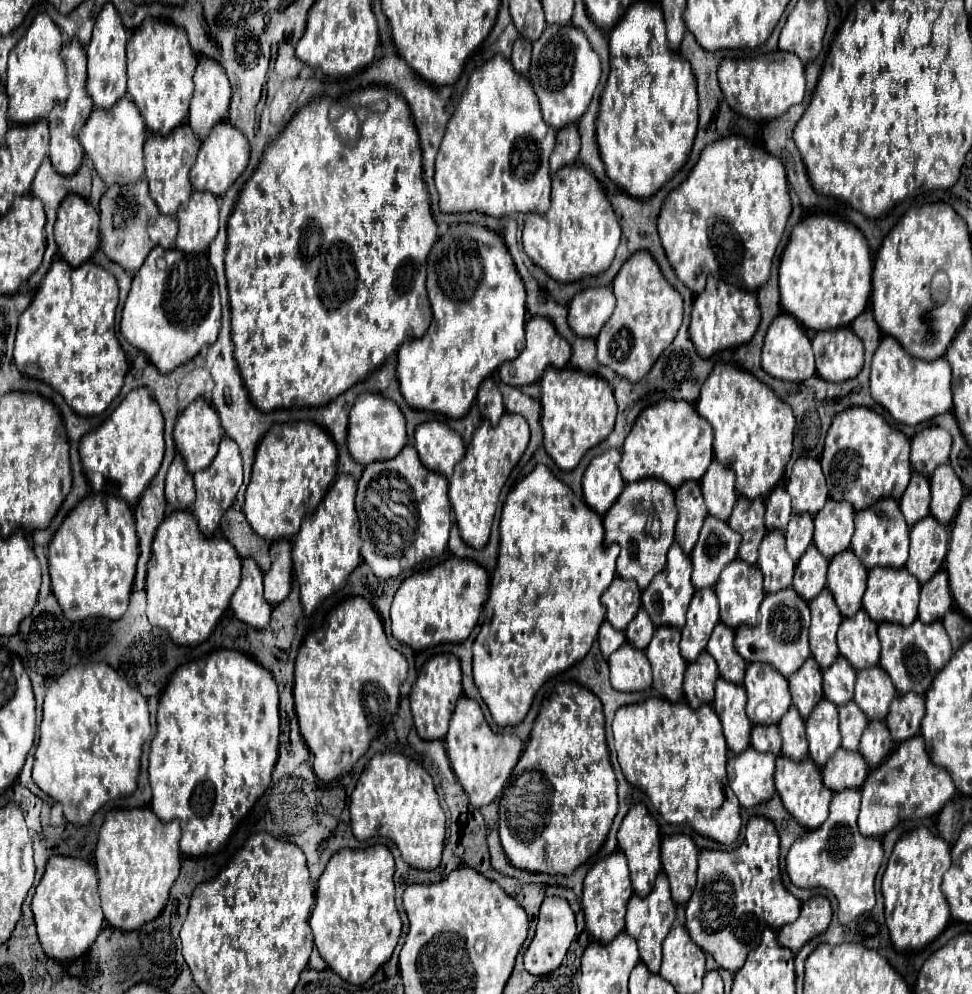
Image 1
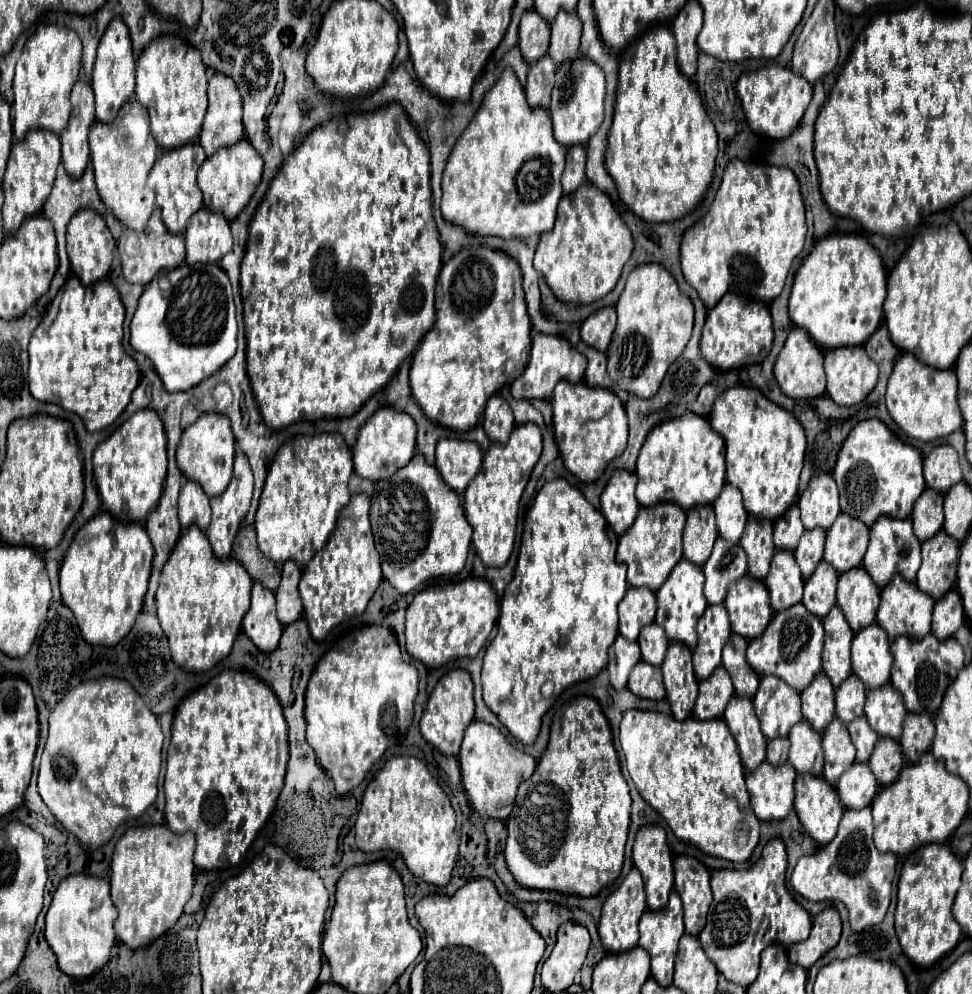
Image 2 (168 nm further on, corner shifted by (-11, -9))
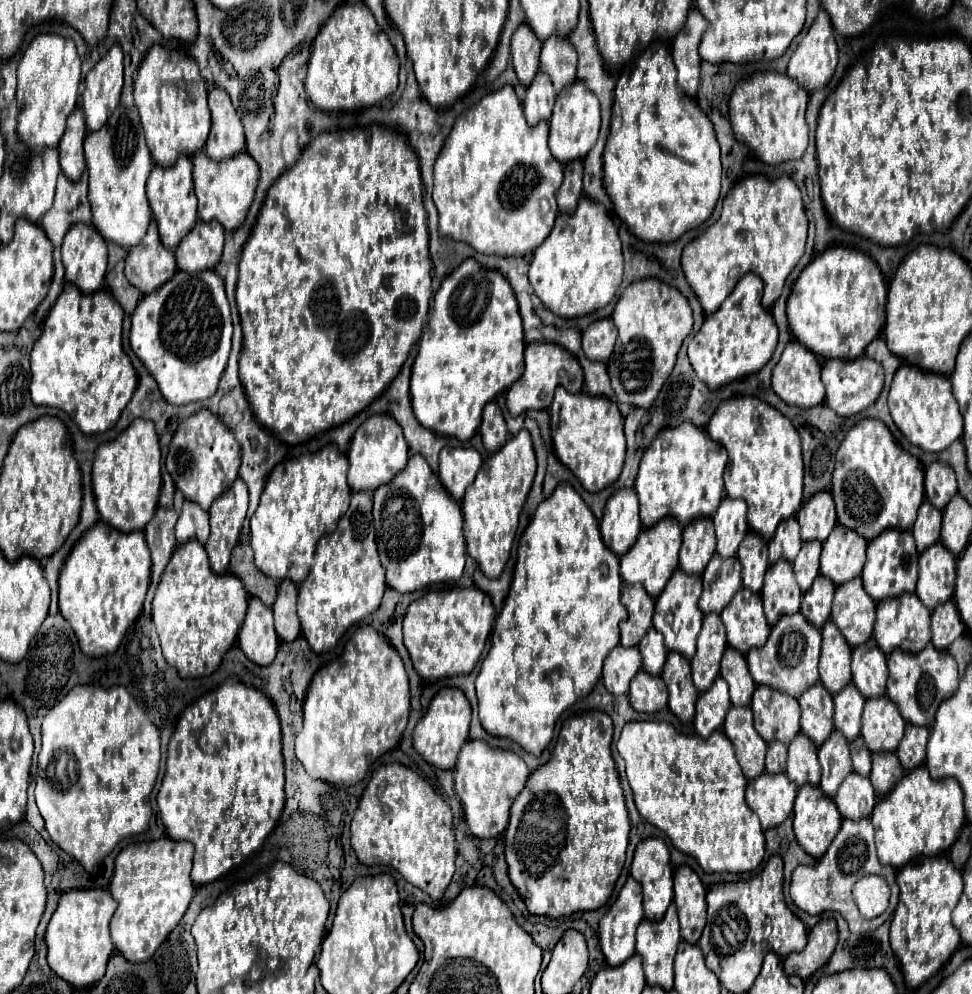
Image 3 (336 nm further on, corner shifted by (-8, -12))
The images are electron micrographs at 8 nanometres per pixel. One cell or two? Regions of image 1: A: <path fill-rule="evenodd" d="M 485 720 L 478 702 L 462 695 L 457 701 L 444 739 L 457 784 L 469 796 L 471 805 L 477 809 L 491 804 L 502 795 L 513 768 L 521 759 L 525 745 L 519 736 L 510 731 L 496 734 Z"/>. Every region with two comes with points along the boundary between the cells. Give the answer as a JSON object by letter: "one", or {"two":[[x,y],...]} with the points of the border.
{"A":"one"}

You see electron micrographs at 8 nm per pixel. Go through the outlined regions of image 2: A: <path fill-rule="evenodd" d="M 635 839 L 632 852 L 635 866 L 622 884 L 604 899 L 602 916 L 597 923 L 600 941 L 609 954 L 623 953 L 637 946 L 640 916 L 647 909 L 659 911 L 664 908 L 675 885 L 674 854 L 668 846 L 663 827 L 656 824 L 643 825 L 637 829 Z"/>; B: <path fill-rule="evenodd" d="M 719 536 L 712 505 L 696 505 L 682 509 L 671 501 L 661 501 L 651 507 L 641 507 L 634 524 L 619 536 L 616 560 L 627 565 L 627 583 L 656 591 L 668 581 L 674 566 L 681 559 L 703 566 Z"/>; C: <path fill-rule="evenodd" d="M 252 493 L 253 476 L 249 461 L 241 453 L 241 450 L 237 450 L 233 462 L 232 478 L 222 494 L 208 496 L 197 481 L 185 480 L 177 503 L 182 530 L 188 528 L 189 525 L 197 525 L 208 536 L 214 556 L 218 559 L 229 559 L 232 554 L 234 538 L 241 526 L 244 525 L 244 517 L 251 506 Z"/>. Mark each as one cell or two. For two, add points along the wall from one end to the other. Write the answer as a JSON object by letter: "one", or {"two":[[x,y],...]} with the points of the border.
{"A":{"two":[[635,866],[642,879],[645,902],[648,908]]},"B":{"two":[[687,510],[681,536],[682,554],[684,557]]},"C":{"two":[[209,496],[210,522],[205,528],[205,532]]}}

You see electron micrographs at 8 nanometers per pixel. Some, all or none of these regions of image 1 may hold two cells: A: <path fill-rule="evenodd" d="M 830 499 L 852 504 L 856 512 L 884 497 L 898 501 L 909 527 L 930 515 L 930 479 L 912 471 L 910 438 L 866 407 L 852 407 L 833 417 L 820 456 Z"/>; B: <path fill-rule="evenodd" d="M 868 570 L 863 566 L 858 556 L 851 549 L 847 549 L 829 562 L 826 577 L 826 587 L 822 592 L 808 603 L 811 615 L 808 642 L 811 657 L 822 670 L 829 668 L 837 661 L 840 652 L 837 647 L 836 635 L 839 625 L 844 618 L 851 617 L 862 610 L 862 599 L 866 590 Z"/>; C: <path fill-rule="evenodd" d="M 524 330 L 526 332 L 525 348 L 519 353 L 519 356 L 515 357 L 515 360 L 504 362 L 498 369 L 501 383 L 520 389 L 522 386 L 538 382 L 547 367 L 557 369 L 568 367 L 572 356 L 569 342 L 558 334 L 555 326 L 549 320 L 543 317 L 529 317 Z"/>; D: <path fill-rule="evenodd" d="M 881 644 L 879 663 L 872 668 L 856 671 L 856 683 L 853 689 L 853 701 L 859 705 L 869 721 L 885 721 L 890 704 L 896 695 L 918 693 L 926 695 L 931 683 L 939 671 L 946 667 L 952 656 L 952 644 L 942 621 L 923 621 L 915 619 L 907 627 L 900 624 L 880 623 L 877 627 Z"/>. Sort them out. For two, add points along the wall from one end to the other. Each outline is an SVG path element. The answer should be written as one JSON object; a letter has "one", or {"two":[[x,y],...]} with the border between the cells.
{"A":{"two":[[913,472],[906,487],[899,501]]},"B":{"two":[[827,587],[838,610],[844,617]]},"C":"one","D":{"two":[[877,665],[889,676],[897,693]]}}

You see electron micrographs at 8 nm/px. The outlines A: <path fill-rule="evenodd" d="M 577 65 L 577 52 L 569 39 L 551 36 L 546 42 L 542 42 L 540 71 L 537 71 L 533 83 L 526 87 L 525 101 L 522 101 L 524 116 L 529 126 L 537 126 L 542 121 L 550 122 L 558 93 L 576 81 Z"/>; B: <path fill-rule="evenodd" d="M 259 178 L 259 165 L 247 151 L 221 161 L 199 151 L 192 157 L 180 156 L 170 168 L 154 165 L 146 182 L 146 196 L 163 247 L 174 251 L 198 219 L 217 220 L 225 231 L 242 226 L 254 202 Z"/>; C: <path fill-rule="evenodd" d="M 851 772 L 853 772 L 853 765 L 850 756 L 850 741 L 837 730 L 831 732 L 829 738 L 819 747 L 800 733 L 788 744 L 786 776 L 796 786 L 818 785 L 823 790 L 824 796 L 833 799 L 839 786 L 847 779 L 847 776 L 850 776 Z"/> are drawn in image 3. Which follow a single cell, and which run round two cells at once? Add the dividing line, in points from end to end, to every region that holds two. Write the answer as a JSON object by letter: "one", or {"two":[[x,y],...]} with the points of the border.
{"A":{"two":[[539,71],[543,71],[548,76],[553,87],[558,92]]},"B":{"two":[[192,157],[191,179],[197,200],[196,214],[198,218]]},"C":{"two":[[818,747],[816,754],[821,770],[818,784]]}}

